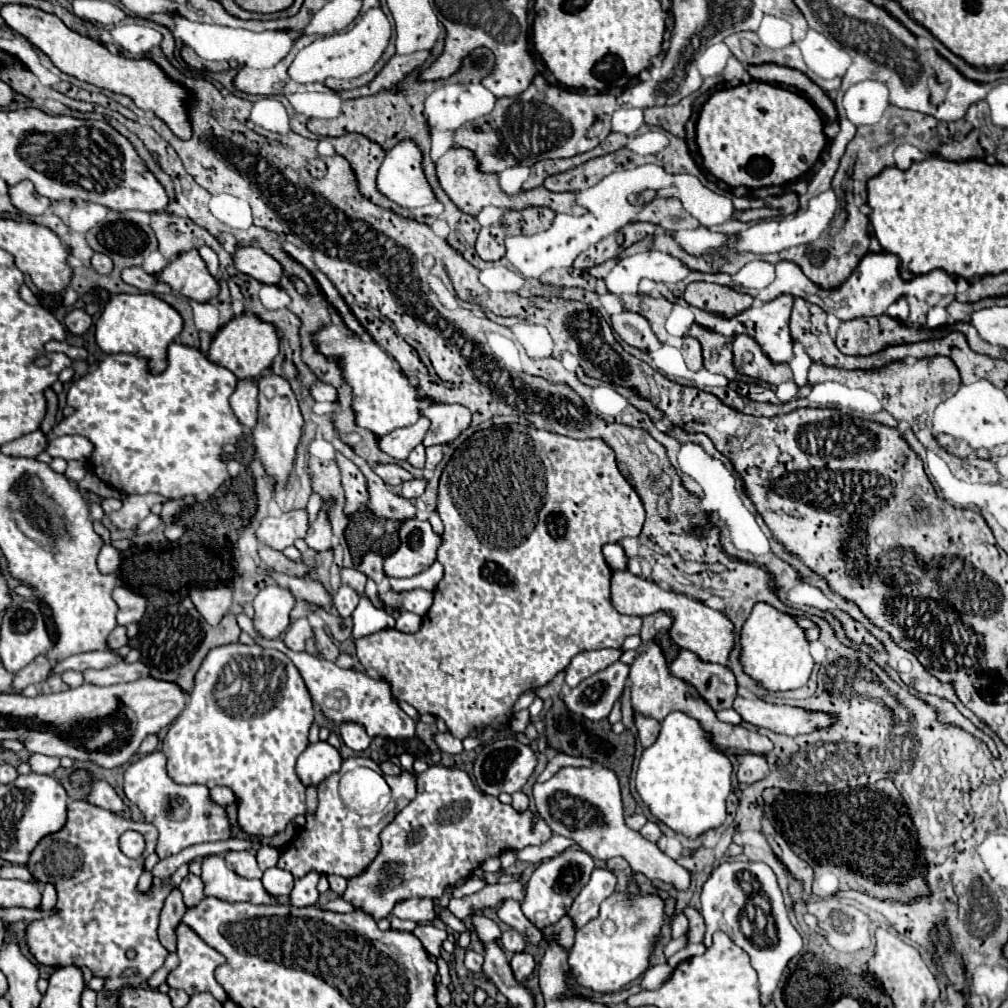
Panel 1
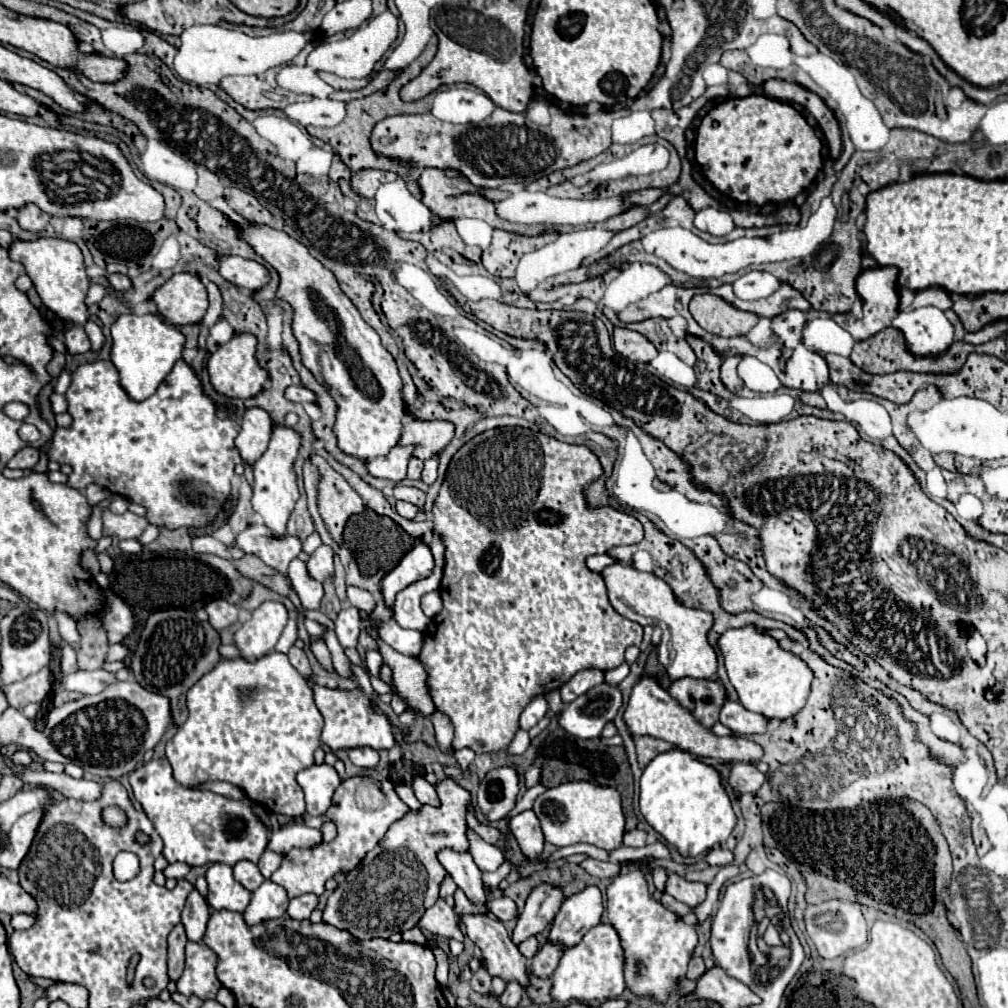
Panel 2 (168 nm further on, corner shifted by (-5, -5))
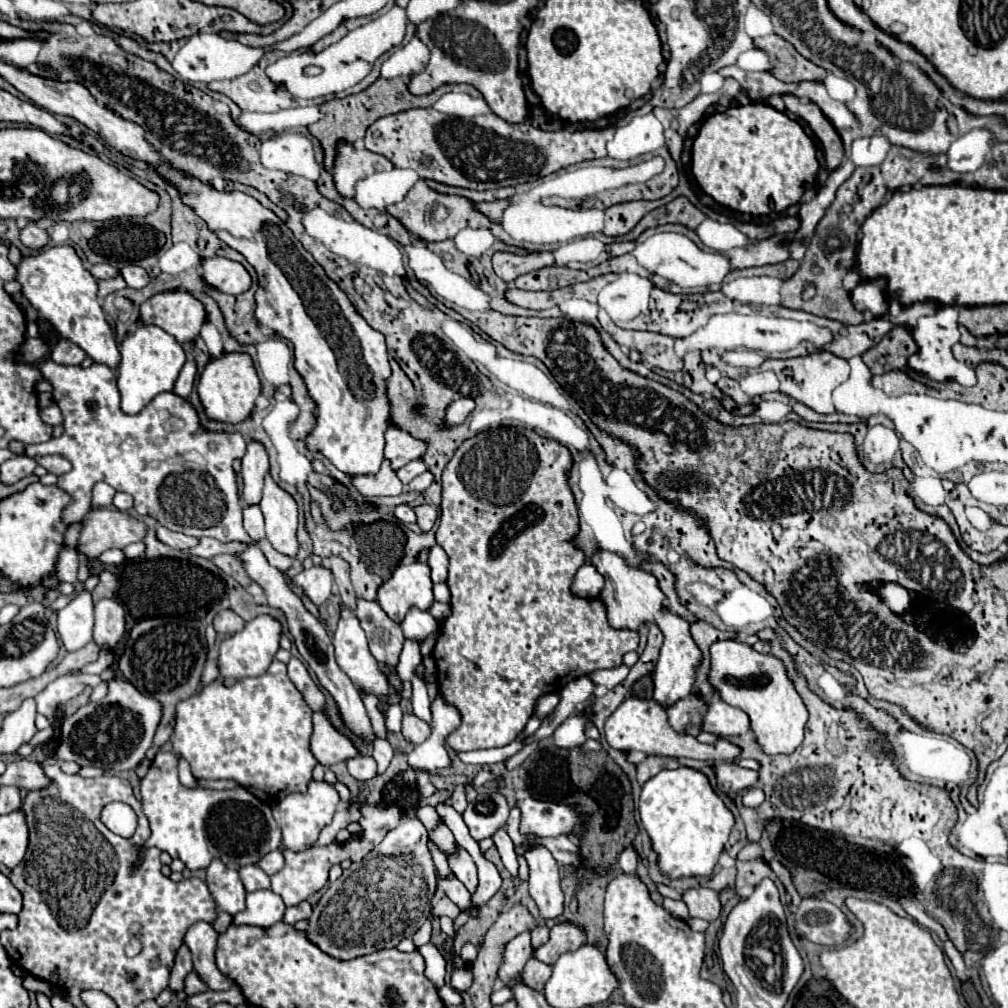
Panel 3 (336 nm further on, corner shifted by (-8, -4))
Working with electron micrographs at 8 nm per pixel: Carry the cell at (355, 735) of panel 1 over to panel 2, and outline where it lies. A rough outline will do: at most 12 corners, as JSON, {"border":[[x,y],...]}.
{"border":[[351,749],[355,767],[371,769],[379,763],[375,749]]}

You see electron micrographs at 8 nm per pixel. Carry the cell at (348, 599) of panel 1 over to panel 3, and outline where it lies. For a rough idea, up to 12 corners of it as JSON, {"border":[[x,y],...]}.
{"border":[[354,614],[340,618],[332,644],[356,688],[376,696],[388,678]]}

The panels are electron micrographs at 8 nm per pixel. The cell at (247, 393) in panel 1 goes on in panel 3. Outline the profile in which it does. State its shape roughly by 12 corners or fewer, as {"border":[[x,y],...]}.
{"border":[[248,442],[242,458],[246,504],[258,504],[268,470],[262,442]]}

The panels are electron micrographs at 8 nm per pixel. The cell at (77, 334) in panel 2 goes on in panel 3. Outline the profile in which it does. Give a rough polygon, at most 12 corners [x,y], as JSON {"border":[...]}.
{"border":[[66,338],[52,348],[58,364],[80,364],[86,352]]}

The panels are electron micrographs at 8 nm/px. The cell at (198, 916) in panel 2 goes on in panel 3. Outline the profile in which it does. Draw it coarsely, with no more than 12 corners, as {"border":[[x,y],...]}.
{"border":[[194,922],[184,936],[194,970],[210,990],[234,982],[214,962],[218,932],[210,922]]}

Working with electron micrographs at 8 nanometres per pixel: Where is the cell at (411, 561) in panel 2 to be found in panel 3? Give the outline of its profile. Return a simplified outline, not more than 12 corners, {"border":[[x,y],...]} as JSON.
{"border":[[398,566],[376,600],[398,624],[434,602],[430,566]]}

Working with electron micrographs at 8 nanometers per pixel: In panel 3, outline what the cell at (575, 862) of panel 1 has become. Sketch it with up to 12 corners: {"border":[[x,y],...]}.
{"border":[[530,932],[512,938],[504,948],[498,978],[512,986],[532,956]]}

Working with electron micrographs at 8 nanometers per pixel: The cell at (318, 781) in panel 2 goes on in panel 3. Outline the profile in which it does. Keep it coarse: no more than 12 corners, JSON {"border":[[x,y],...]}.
{"border":[[326,780],[272,808],[284,846],[304,850],[332,822],[340,796]]}

